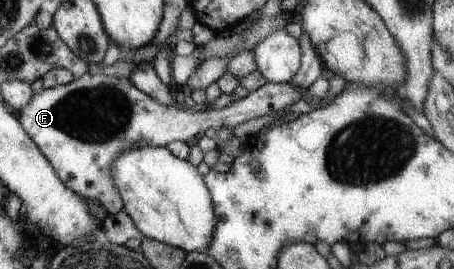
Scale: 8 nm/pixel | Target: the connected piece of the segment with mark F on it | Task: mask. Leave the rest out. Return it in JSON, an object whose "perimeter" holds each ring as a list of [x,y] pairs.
{"perimeter":[[[87,71],[78,79],[74,78],[69,84],[43,89],[40,93],[34,94],[30,103],[22,108],[17,117],[23,130],[31,137],[31,140],[34,140],[43,156],[51,163],[59,180],[75,194],[90,202],[99,202],[109,214],[113,214],[124,208],[123,199],[112,177],[115,159],[121,153],[143,147],[166,147],[174,140],[187,142],[189,138],[203,136],[208,128],[219,130],[221,126],[225,126],[233,129],[237,124],[251,118],[285,110],[300,101],[303,94],[304,88],[291,81],[265,83],[261,88],[248,93],[242,100],[233,101],[222,109],[205,106],[198,112],[189,112],[189,109],[184,106],[165,105],[155,100],[155,97],[135,88],[127,77],[112,77]]]}

